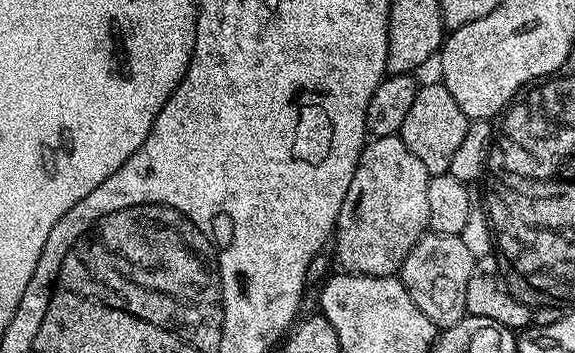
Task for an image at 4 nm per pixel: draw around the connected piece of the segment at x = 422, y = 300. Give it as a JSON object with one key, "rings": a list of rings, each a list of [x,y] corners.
{"rings":[[[426,232],[414,244],[411,252],[401,265],[399,277],[405,283],[411,300],[430,320],[444,328],[453,326],[460,318],[466,317],[467,280],[475,259],[467,250],[460,236],[455,234],[435,234]]]}

